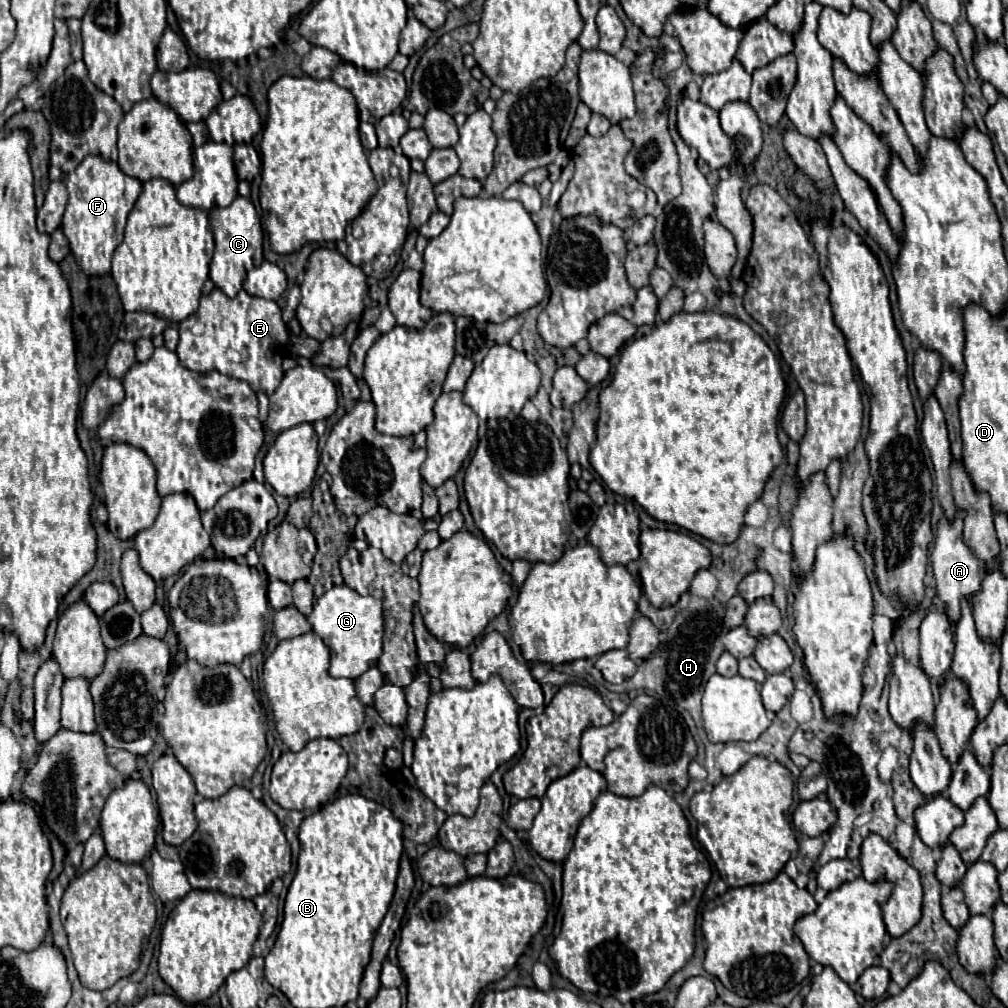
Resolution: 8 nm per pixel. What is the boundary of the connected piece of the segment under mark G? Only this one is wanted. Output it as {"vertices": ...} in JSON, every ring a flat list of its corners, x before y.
{"vertices":[[346,584,332,586,314,602,314,612,308,616,312,630,330,648,330,674,334,678,356,680,372,668,382,654,382,602,372,596,360,596]]}

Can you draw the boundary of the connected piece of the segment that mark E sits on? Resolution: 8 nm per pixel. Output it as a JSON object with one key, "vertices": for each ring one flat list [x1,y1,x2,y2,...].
{"vertices":[[214,288,208,296,200,298,198,310,178,326,180,342,176,354,186,368,196,372,218,370,248,382,254,392,262,390,268,396,282,382,284,346,290,334,282,322,282,310,274,300,256,298,244,290,228,298,220,288]]}

